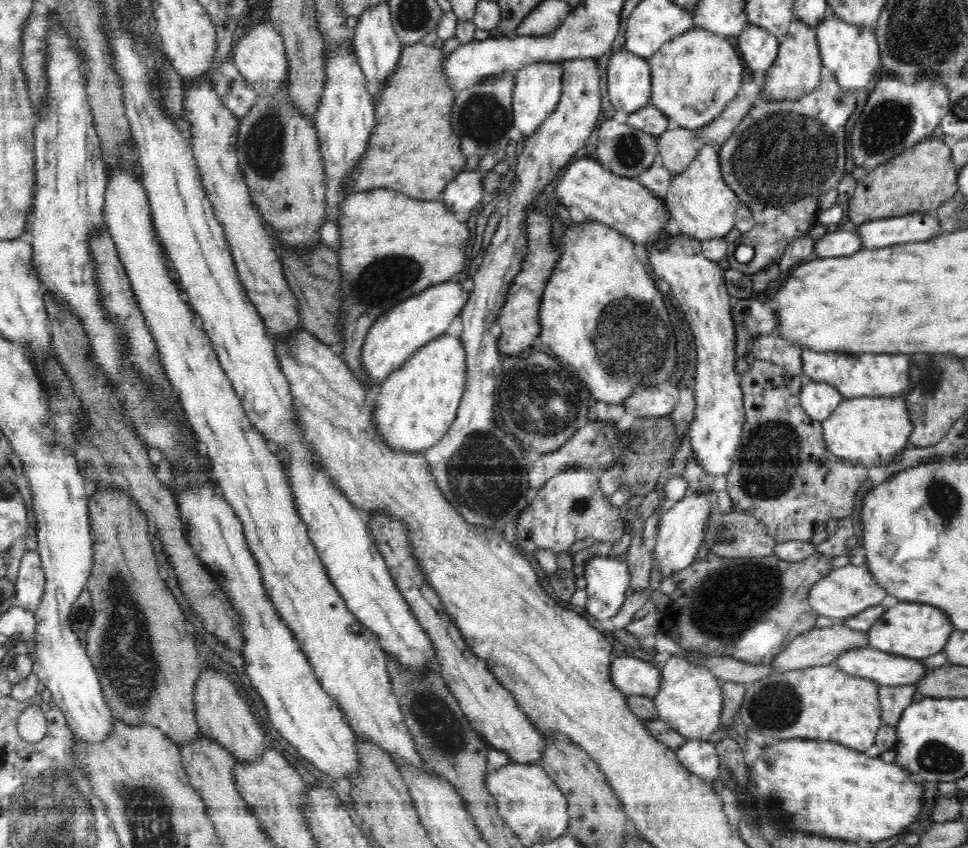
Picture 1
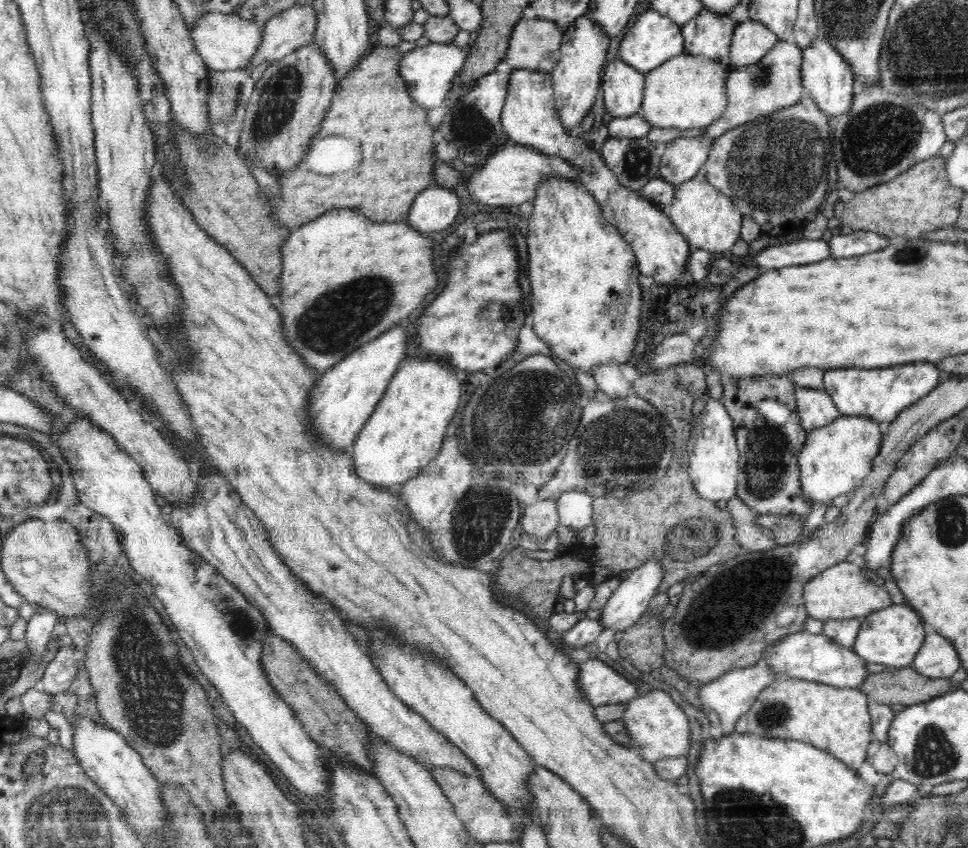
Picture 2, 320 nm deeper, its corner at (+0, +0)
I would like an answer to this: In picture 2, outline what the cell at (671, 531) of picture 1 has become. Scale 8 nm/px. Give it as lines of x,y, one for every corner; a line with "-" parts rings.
651,558
632,570
625,580
619,582
618,588
601,608
599,621
603,630
615,630
619,636
637,623
662,579
661,564

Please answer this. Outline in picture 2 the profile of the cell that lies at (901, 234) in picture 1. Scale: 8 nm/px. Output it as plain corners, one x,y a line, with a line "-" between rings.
862,230
853,231
848,236
833,236
829,242
832,258
846,258
846,256
862,256
866,252
876,252
890,244
892,239
882,237
874,232

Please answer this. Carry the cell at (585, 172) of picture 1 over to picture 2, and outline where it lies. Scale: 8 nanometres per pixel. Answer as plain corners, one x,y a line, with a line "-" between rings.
502,142
494,150
494,154
488,156
486,163
468,179
466,192
470,199
476,203
482,203
488,208
512,207
521,205
523,202
534,201
537,184
547,176
556,175
574,179
581,184
582,172
575,170
570,162
557,156
546,156
532,148
522,145

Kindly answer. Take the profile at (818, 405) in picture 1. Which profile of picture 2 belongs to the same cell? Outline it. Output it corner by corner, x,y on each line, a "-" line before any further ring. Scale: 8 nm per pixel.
796,387
795,397
801,427
807,433
828,426
840,416
840,411
825,389

